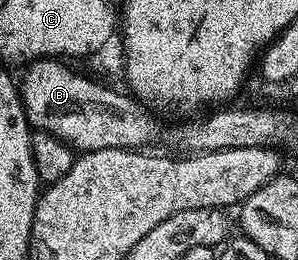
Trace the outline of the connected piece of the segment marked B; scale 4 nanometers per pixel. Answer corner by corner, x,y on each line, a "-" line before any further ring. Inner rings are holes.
39,59
31,61
25,66
26,74
20,77
20,92
22,105
26,108
26,119
35,130
56,135
66,142
71,149
90,153
96,147
127,147
141,150
150,147
153,141
162,137
162,125
158,121
150,121
151,114
144,111
143,104
135,100
129,92
117,93
82,73
69,69
67,62
62,59

